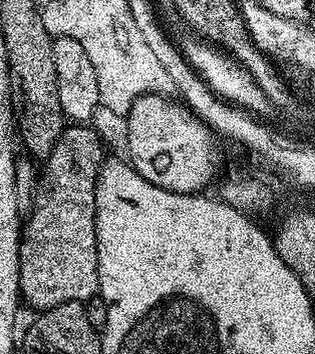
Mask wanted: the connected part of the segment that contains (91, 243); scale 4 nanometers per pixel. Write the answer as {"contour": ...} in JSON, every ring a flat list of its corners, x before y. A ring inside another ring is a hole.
{"contour":[[87,123,65,127,54,150,43,161,34,207,22,224,20,294,33,310,75,300,87,302,100,291,96,245,96,183,106,153,100,136]]}

